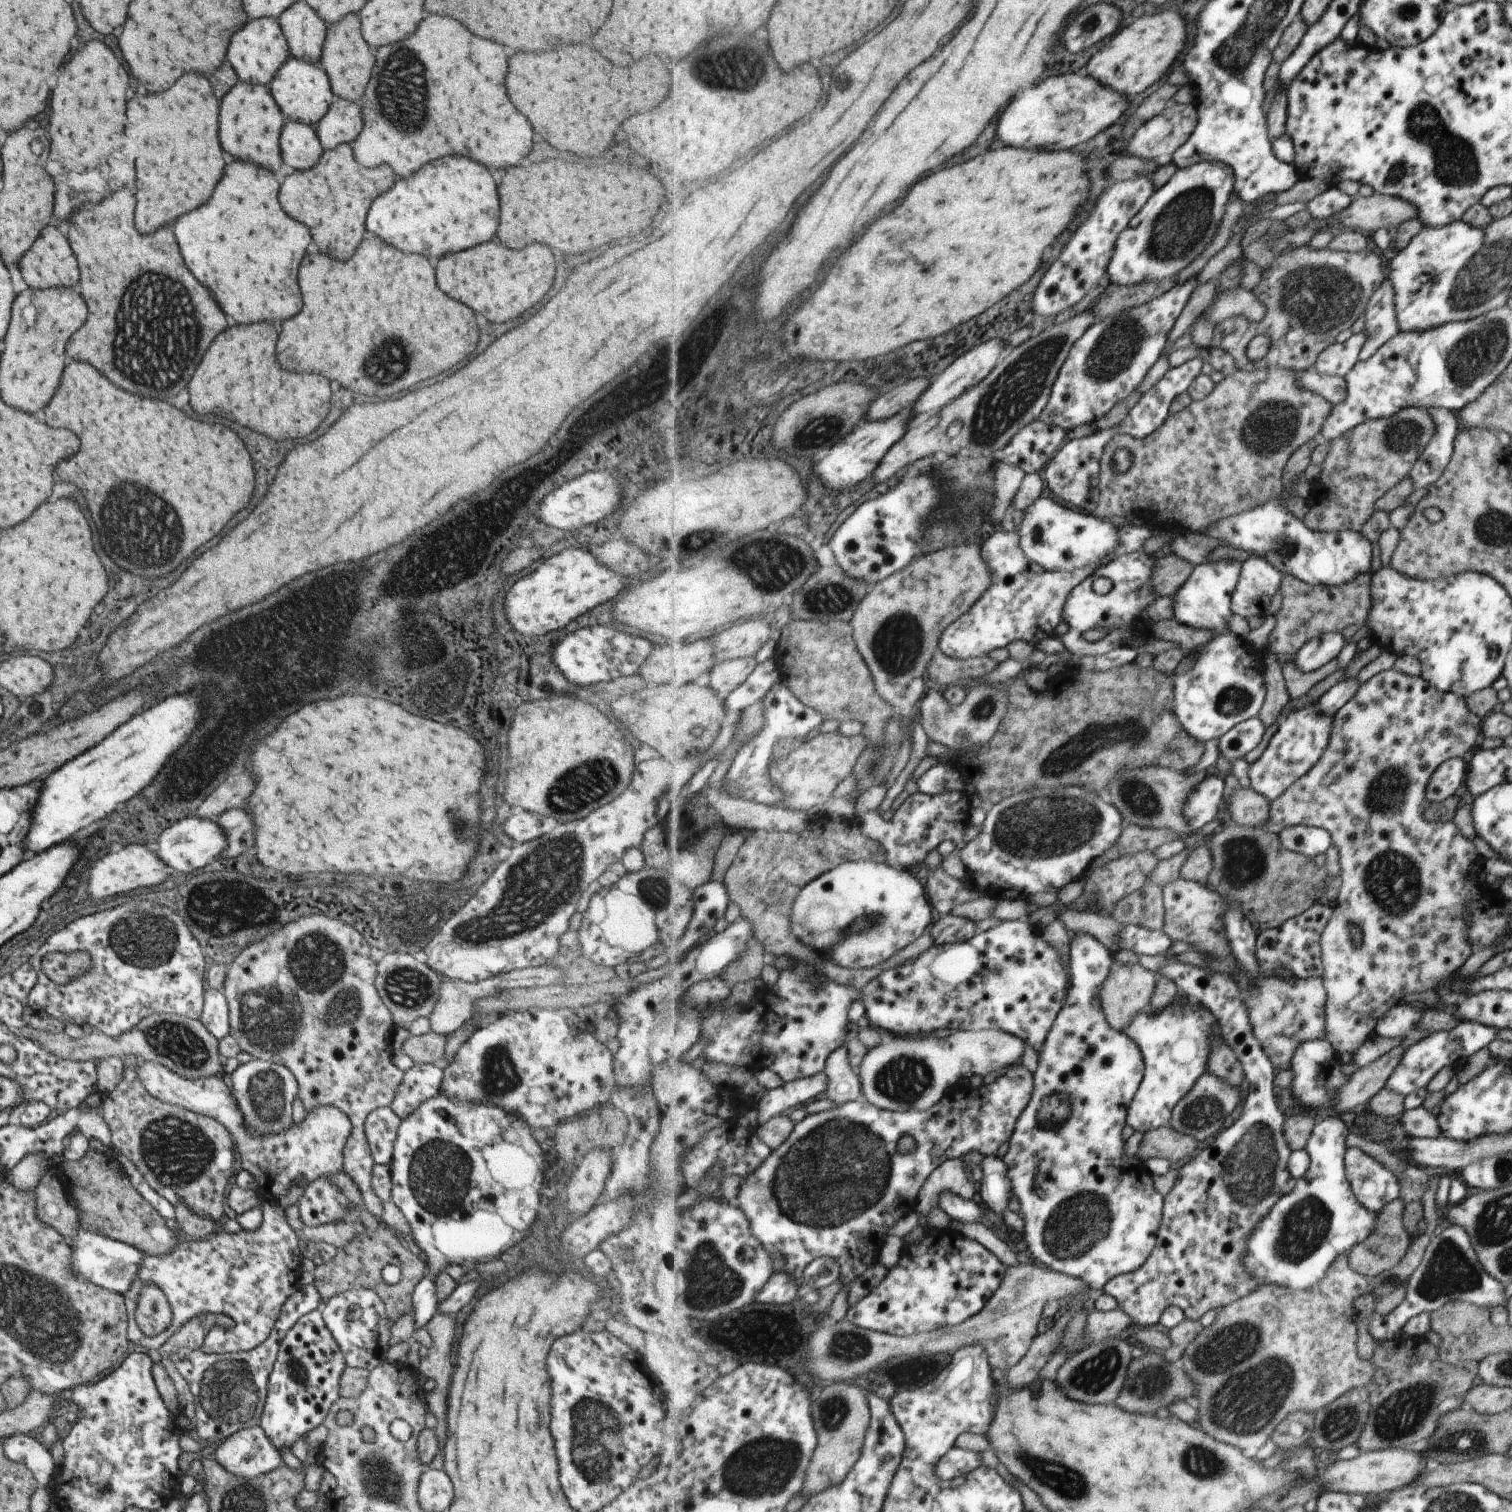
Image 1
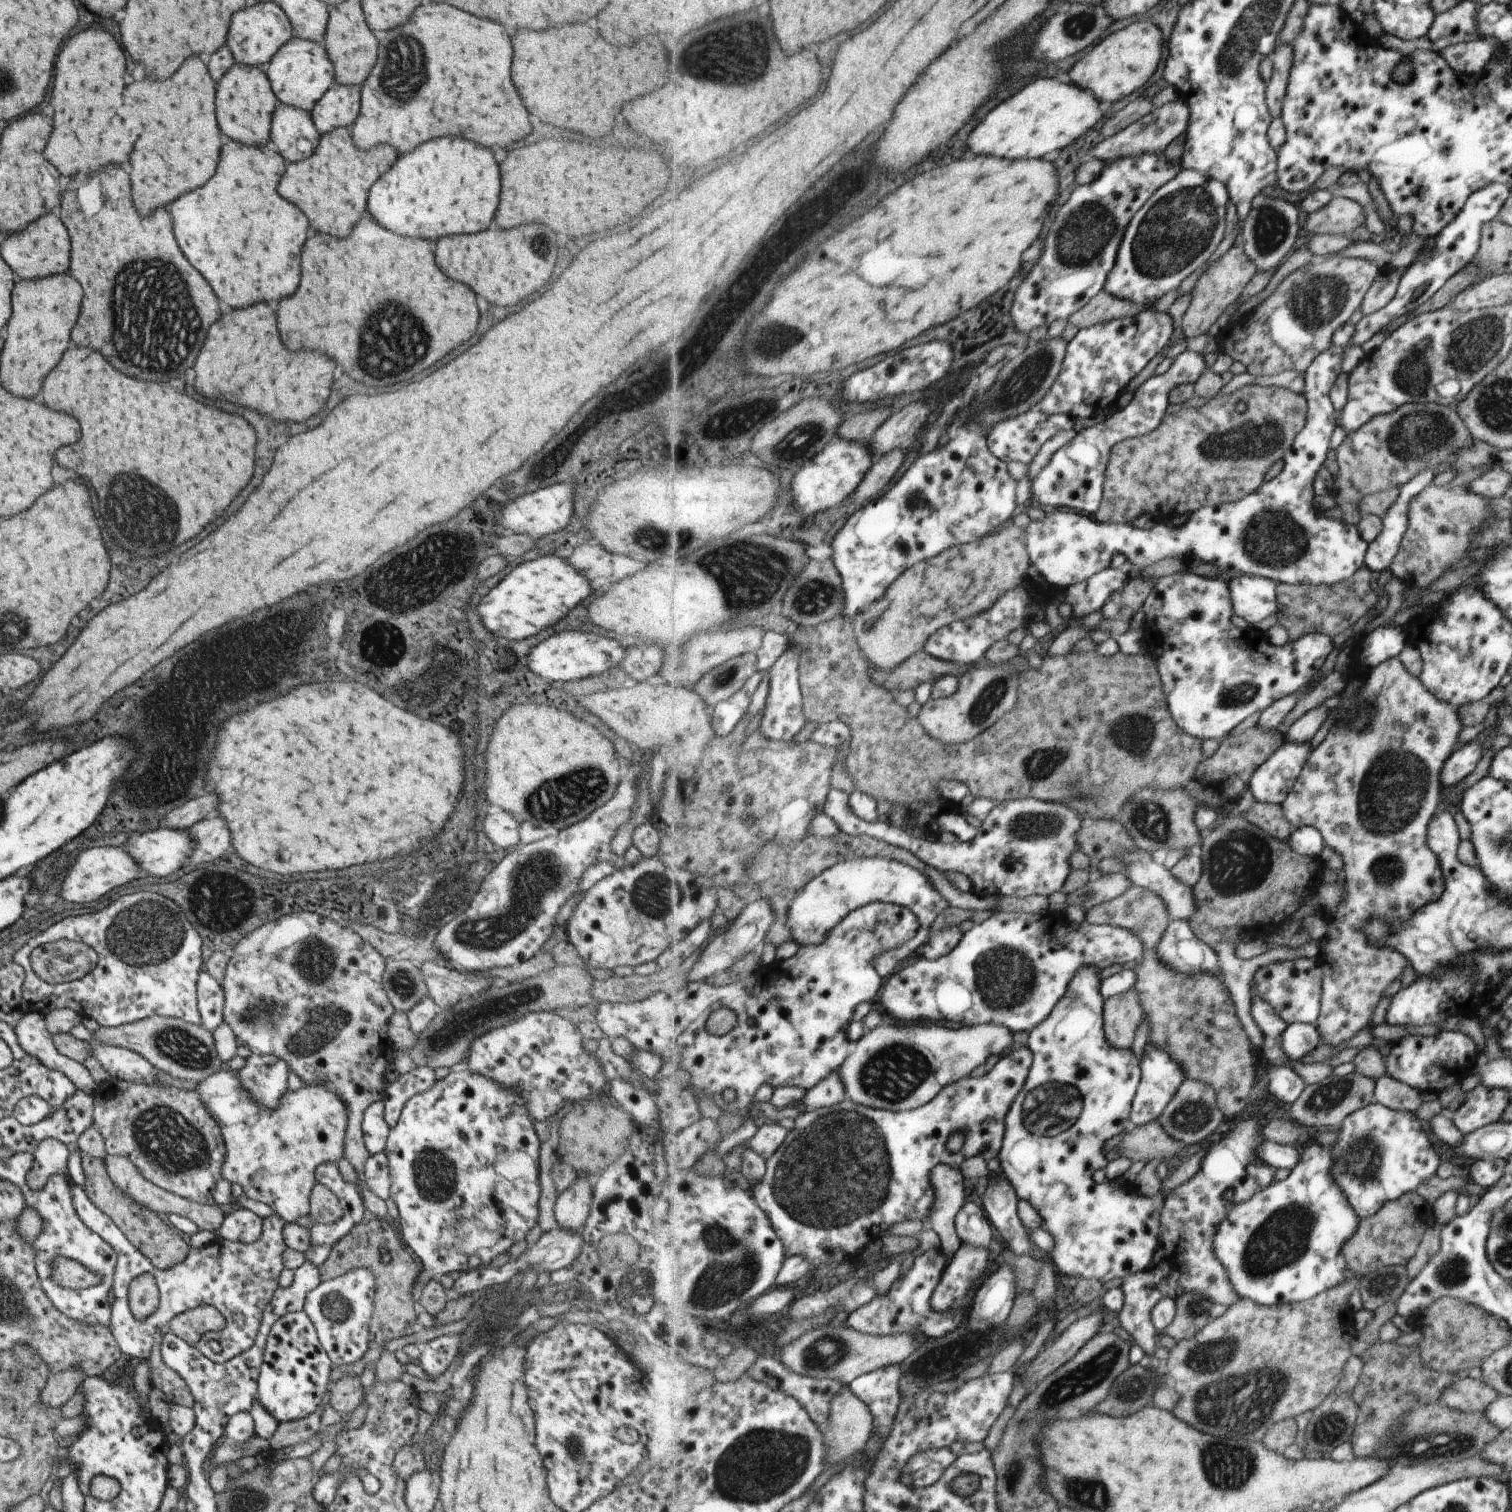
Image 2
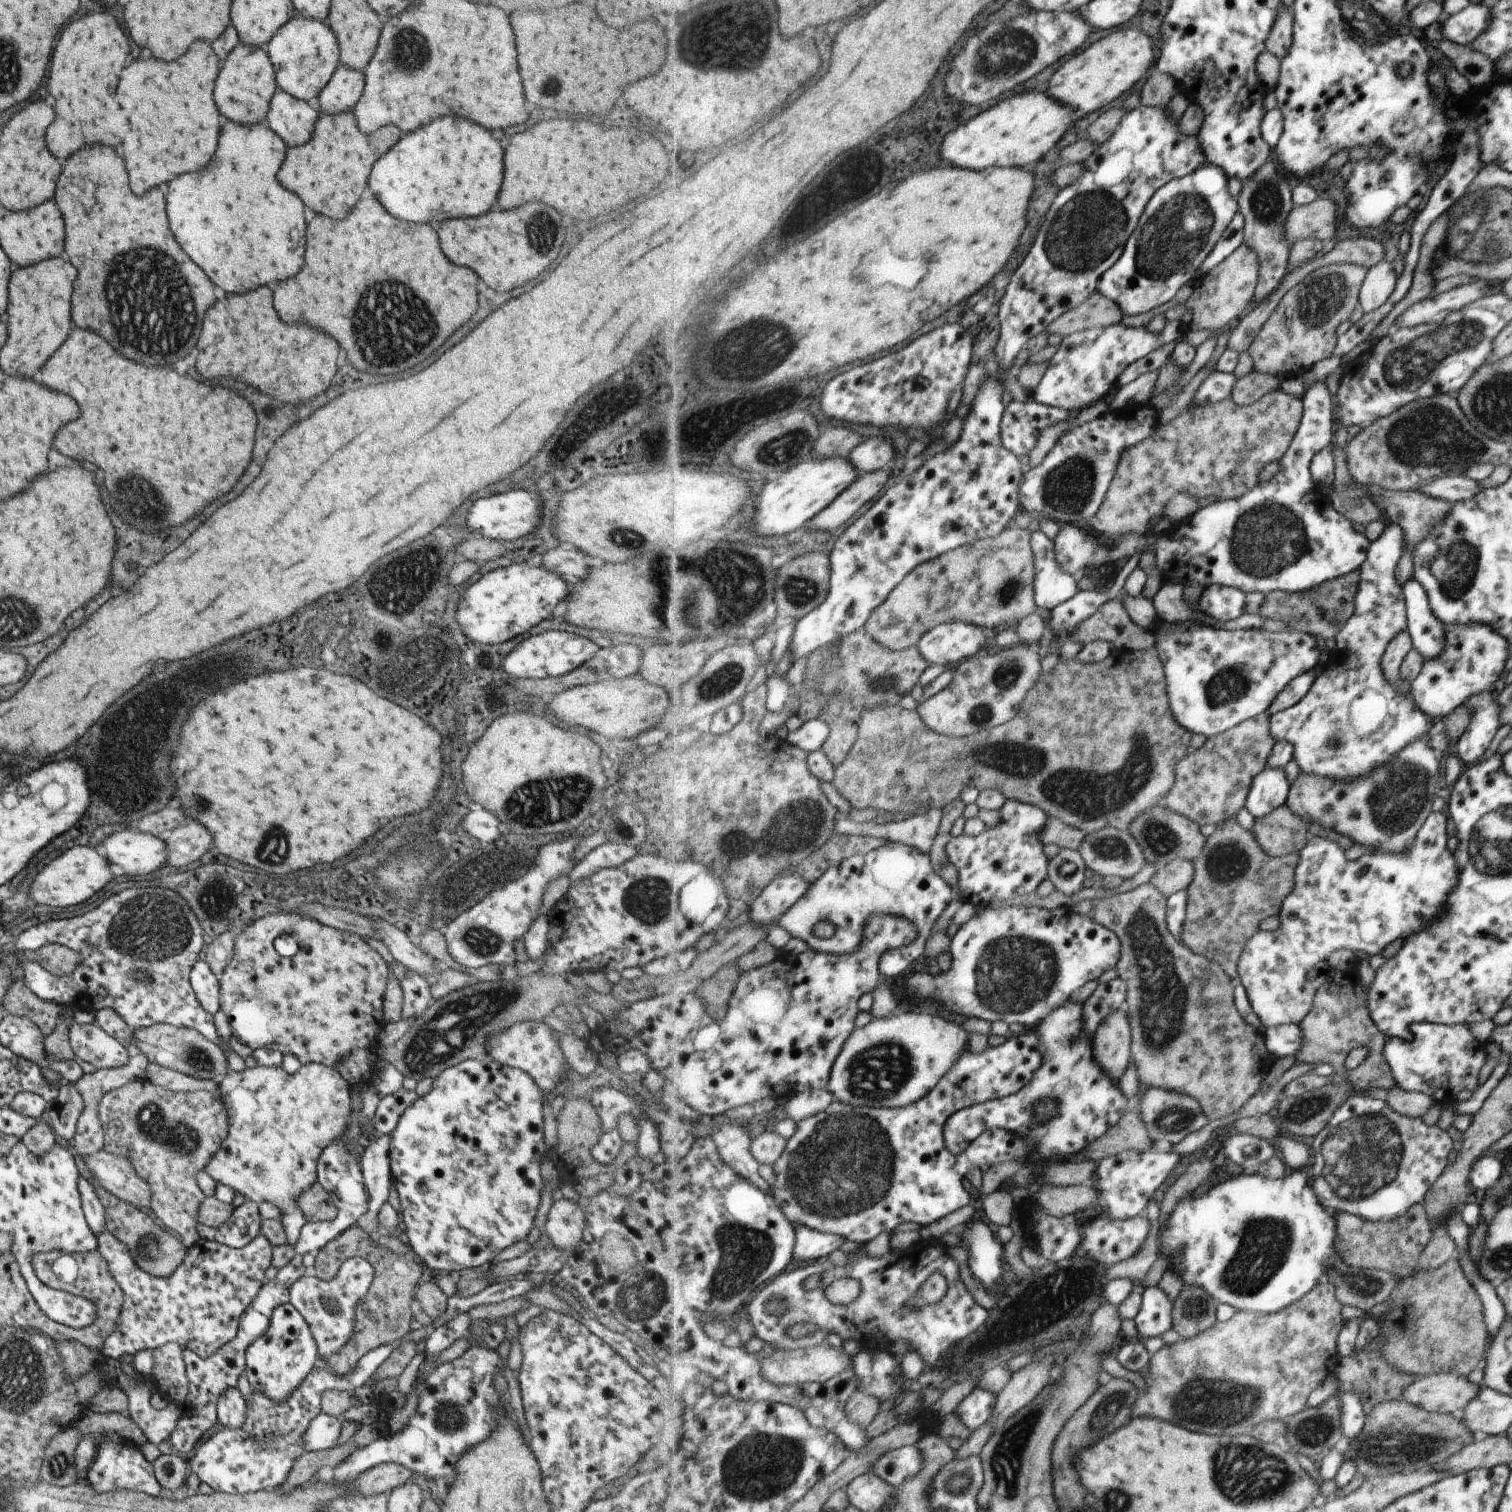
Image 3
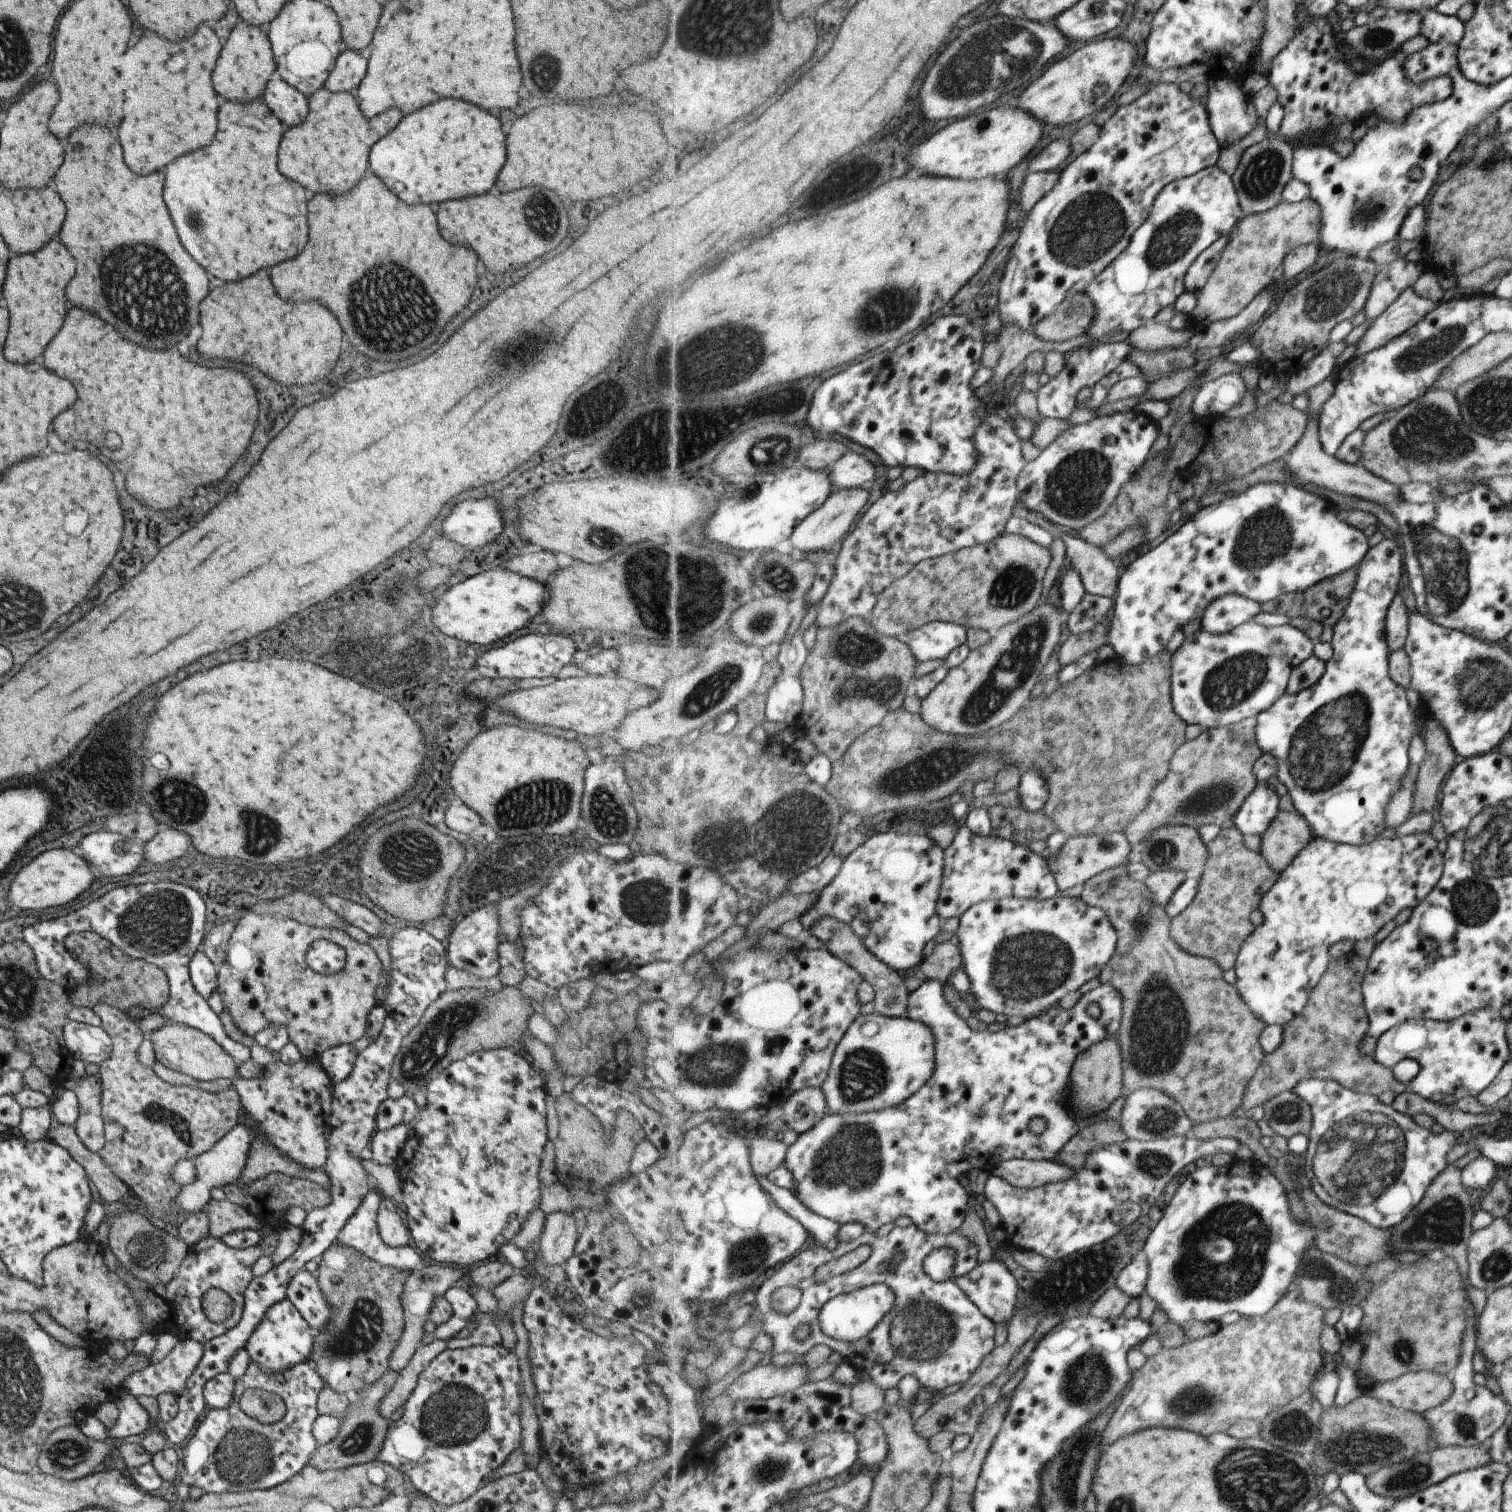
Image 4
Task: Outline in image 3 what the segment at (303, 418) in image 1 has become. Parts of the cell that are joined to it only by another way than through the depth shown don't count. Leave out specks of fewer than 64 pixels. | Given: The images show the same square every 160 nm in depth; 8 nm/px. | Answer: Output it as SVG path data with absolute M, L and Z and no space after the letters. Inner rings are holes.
M257 288L245 296L227 298L229 302L225 304L219 302L217 306L215 302L203 318L203 330L197 342L199 356L195 362L199 376L205 376L205 380L241 380L277 402L291 404L311 400L329 386L337 370L339 350L329 336L309 330L307 326L283 326L271 306L271 292L267 288ZM219 312L223 312L221 320Z

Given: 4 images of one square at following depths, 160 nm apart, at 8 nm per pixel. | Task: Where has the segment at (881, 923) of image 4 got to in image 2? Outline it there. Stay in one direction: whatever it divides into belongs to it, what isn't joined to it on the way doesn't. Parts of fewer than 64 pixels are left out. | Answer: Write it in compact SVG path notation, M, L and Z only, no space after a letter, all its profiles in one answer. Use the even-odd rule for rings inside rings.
M880 856L857 857L841 862L825 870L825 873L817 876L796 895L789 908L787 924L789 924L789 928L792 928L794 942L799 946L819 946L829 938L829 934L845 918L848 918L850 913L875 902L893 903L909 908L917 916L920 925L917 936L911 942L901 948L895 948L875 960L873 966L885 980L885 976L892 977L900 970L900 962L907 960L909 956L915 954L917 948L927 944L929 935L932 934L933 924L949 908L947 900L935 890L932 880L929 880L916 867L893 860L893 858Z

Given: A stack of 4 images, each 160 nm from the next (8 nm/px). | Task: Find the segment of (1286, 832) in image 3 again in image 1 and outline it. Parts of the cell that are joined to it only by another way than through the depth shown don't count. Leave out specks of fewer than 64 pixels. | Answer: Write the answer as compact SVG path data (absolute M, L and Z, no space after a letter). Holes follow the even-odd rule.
M1252 786L1237 787L1229 801L1230 820L1237 825L1261 827L1269 818L1272 801Z

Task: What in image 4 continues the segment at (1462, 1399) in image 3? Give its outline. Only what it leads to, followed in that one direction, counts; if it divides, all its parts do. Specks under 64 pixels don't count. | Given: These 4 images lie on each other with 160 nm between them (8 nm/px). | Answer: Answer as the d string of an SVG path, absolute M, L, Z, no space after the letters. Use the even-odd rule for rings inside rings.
M1423 1370L1405 1373L1391 1381L1375 1382L1369 1392L1362 1391L1365 1396L1421 1415L1445 1402L1454 1388L1448 1376Z

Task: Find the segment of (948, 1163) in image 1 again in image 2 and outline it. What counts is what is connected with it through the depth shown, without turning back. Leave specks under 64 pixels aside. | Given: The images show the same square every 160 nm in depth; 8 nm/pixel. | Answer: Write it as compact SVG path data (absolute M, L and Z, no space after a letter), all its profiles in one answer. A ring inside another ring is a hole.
M939 1164L931 1172L931 1186L935 1192L935 1202L931 1208L929 1225L939 1234L942 1251L949 1265L961 1250L962 1241L956 1228L957 1214L965 1206L965 1182L961 1170Z

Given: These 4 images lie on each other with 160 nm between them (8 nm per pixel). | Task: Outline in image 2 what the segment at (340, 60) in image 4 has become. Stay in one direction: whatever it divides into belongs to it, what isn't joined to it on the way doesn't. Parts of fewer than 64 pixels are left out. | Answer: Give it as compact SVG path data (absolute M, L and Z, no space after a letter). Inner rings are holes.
M333 82L309 113L315 130L325 135L337 127L347 128L356 119L359 107L358 86L346 87Z

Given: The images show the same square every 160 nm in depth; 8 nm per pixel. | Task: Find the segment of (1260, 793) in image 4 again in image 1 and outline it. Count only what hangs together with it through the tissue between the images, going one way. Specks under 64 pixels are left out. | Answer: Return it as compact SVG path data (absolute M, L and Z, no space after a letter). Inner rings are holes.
M1319 698L1302 709L1280 714L1276 733L1270 738L1262 755L1249 766L1248 778L1251 786L1270 801L1279 798L1290 786L1304 777L1324 756L1334 732L1334 716L1322 713L1318 707Z

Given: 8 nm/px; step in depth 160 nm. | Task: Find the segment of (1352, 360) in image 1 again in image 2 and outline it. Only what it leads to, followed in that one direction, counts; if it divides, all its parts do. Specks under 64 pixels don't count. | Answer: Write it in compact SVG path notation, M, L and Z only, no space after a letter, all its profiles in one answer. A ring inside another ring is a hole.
M1489 183L1471 194L1457 217L1434 235L1435 248L1431 250L1431 254L1429 256L1419 255L1414 262L1404 268L1397 284L1395 296L1383 308L1362 316L1354 324L1353 336L1349 338L1347 344L1361 346L1373 334L1381 331L1383 326L1387 326L1391 320L1395 320L1395 318L1399 318L1399 316L1403 316L1403 314L1407 314L1423 304L1440 286L1443 286L1448 278L1465 267L1478 249L1481 226L1489 220L1497 220L1501 205L1509 195L1509 186L1501 183ZM1331 346L1317 359L1305 373L1306 384L1304 396L1308 402L1308 422L1305 429L1297 434L1292 449L1285 454L1284 467L1278 476L1261 484L1253 494L1235 503L1206 505L1190 516L1190 519L1179 527L1156 524L1152 529L1141 530L1131 524L1107 524L1097 521L1093 516L1081 515L1070 510L1046 510L1042 520L1033 520L1028 524L1027 547L1032 564L1039 568L1043 577L1058 589L1084 582L1111 566L1113 556L1120 554L1139 570L1151 566L1165 558L1177 558L1185 561L1198 559L1210 563L1218 569L1221 577L1233 580L1237 576L1262 576L1287 585L1311 584L1332 586L1352 577L1363 564L1363 554L1367 544L1357 533L1353 524L1343 520L1333 520L1324 516L1325 510L1313 506L1315 500L1315 482L1319 470L1325 465L1329 453L1329 440L1335 426L1335 412L1329 392L1337 379L1341 367L1343 347Z

